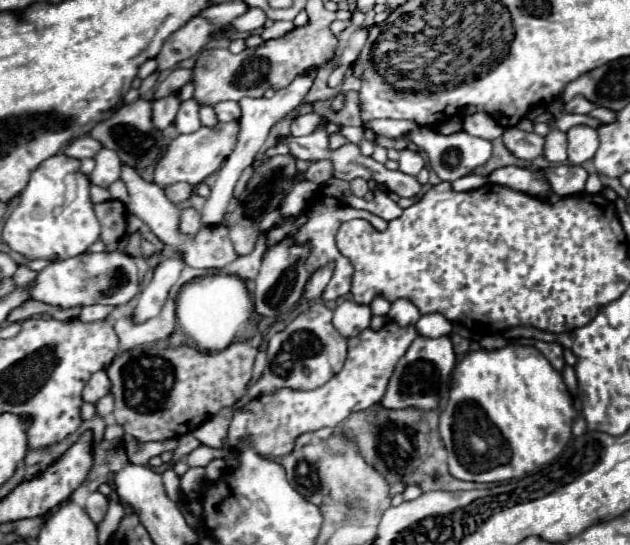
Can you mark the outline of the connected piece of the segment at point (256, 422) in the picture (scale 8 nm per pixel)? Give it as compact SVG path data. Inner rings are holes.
M387 320L383 328L373 330L365 328L351 342L351 354L345 360L345 366L339 374L335 374L327 384L315 390L293 390L293 388L279 388L271 394L259 394L241 410L235 410L231 424L229 424L229 444L237 446L239 438L251 436L251 444L259 454L265 456L287 456L295 448L295 440L319 428L333 428L343 422L351 412L367 410L373 404L381 402L389 378L395 370L395 364L405 354L409 344L417 338L415 326L399 326L395 320Z

